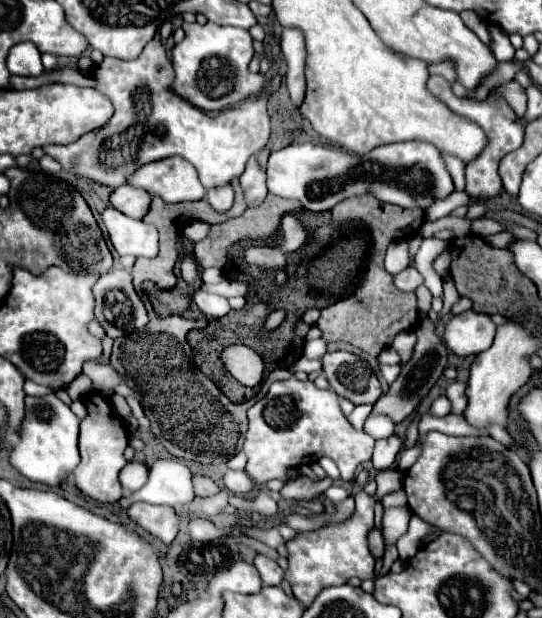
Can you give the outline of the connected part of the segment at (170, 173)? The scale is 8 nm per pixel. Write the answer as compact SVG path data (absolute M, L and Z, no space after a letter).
M167 157L139 167L133 175L129 175L127 185L145 189L149 195L157 195L165 203L199 201L205 195L195 167L181 157Z

